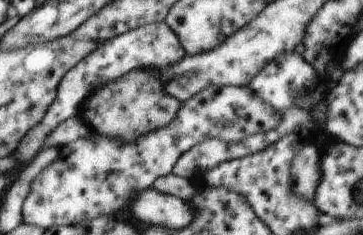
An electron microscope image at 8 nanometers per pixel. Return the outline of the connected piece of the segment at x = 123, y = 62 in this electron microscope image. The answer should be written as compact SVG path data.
M166 22L146 25L146 27L132 30L130 33L124 33L120 37L114 37L112 41L106 41L106 45L102 45L100 49L97 49L96 52L66 73L59 85L58 101L54 101L54 109L50 109L50 113L46 113L46 121L42 121L42 125L38 125L38 129L34 128L32 130L34 133L30 133L30 137L25 137L26 141L22 140L22 149L18 148L16 157L20 159L20 167L28 161L34 161L40 155L44 139L54 129L58 129L62 121L77 115L82 103L96 89L100 89L102 85L110 83L110 81L116 81L116 79L120 79L123 75L140 67L168 69L168 67L180 63L186 54L186 49L180 43L178 35L170 29L170 25Z

